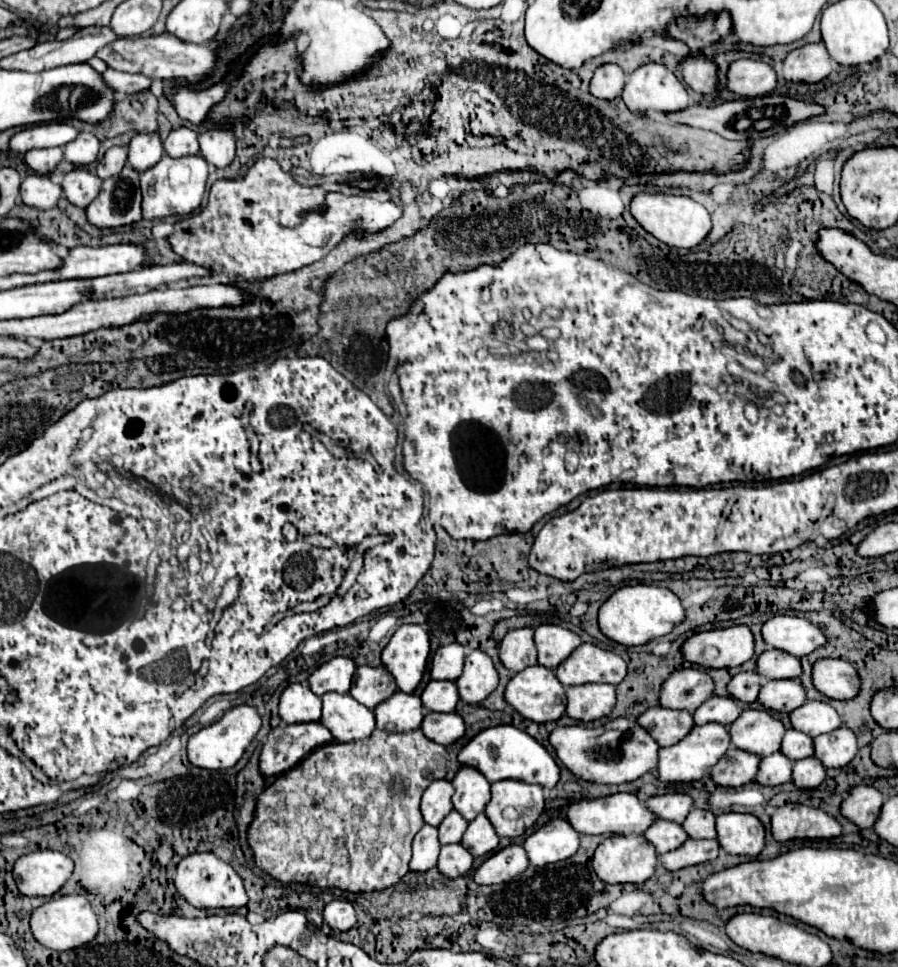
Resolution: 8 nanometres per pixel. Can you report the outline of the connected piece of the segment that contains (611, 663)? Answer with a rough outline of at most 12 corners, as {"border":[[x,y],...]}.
{"border":[[583,644],[555,668],[569,688],[589,682],[619,684],[621,656]]}

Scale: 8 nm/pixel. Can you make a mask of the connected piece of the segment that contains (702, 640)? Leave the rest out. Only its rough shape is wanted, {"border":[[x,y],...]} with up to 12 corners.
{"border":[[731,626],[689,636],[681,654],[703,668],[753,656],[753,634]]}

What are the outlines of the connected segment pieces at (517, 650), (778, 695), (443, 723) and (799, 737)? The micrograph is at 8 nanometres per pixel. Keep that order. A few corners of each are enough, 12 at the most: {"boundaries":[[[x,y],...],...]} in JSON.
{"boundaries":[[[531,628],[505,634],[499,660],[505,668],[521,672],[537,664]],[[767,680],[757,702],[789,714],[805,702],[797,680]],[[455,712],[423,718],[421,730],[433,742],[449,746],[465,734]],[[789,728],[779,752],[791,760],[813,754],[813,738]]]}

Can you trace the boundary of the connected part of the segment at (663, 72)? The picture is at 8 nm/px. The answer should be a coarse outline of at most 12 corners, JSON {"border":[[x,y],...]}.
{"border":[[663,64],[627,78],[623,102],[633,114],[669,114],[689,106],[681,80]]}

